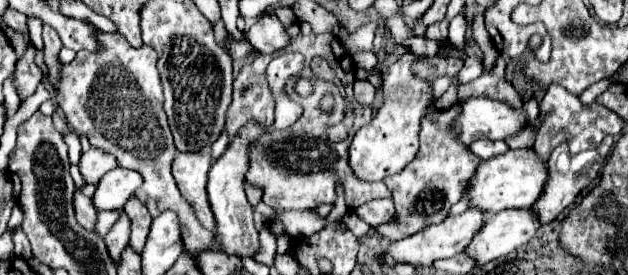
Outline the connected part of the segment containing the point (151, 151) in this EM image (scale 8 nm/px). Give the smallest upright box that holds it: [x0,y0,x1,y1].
[56,28,222,250]

